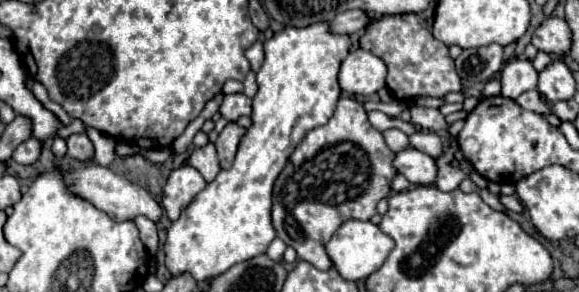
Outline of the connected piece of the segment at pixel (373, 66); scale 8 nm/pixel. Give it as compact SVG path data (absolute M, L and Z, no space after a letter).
M365 49L349 53L339 69L339 85L349 95L371 95L385 87L385 63Z

